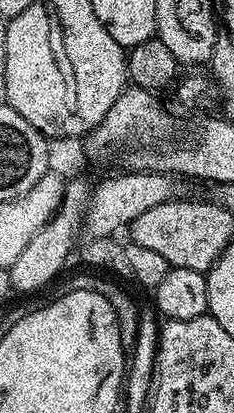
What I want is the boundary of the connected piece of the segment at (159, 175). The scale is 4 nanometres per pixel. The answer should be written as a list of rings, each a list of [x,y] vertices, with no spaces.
[[[147,172],[151,174],[115,174],[107,178],[99,187],[94,187],[87,204],[85,230],[94,238],[118,235],[118,230],[130,227],[131,221],[157,204],[165,204],[188,197],[188,183],[174,172]]]

